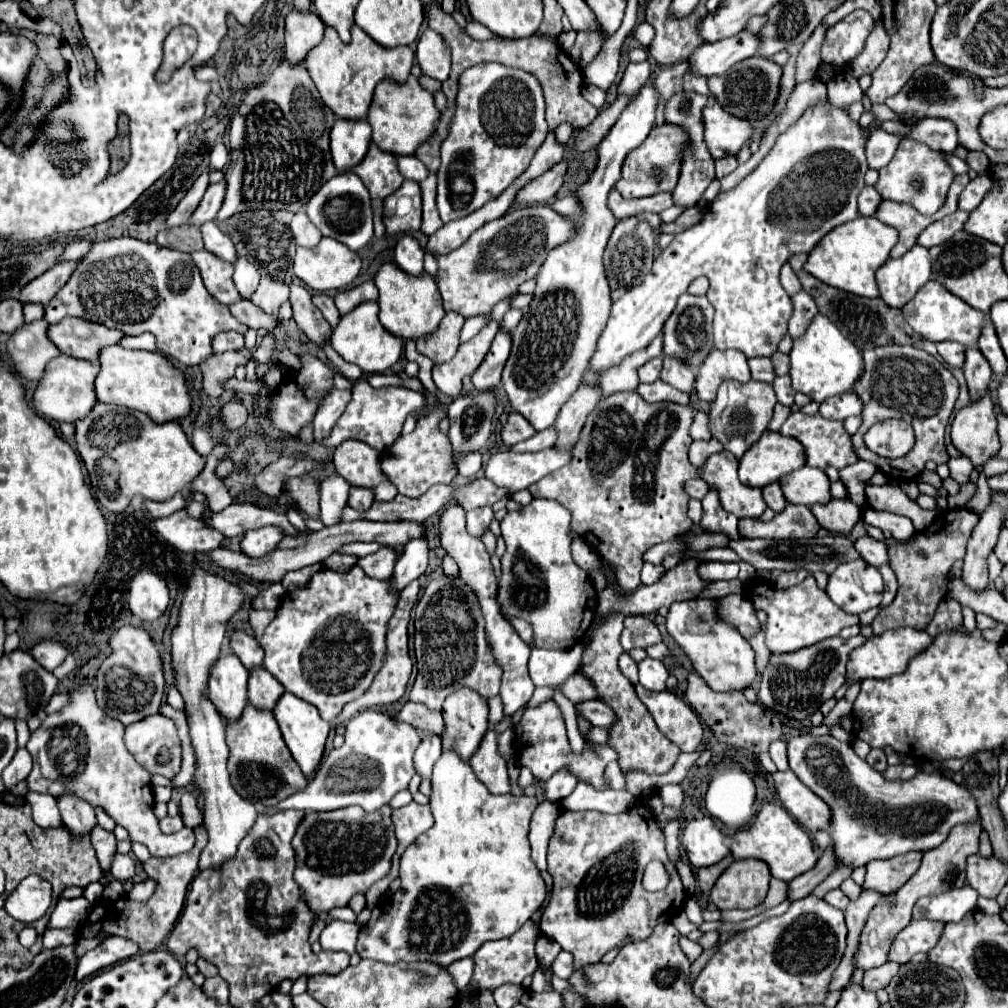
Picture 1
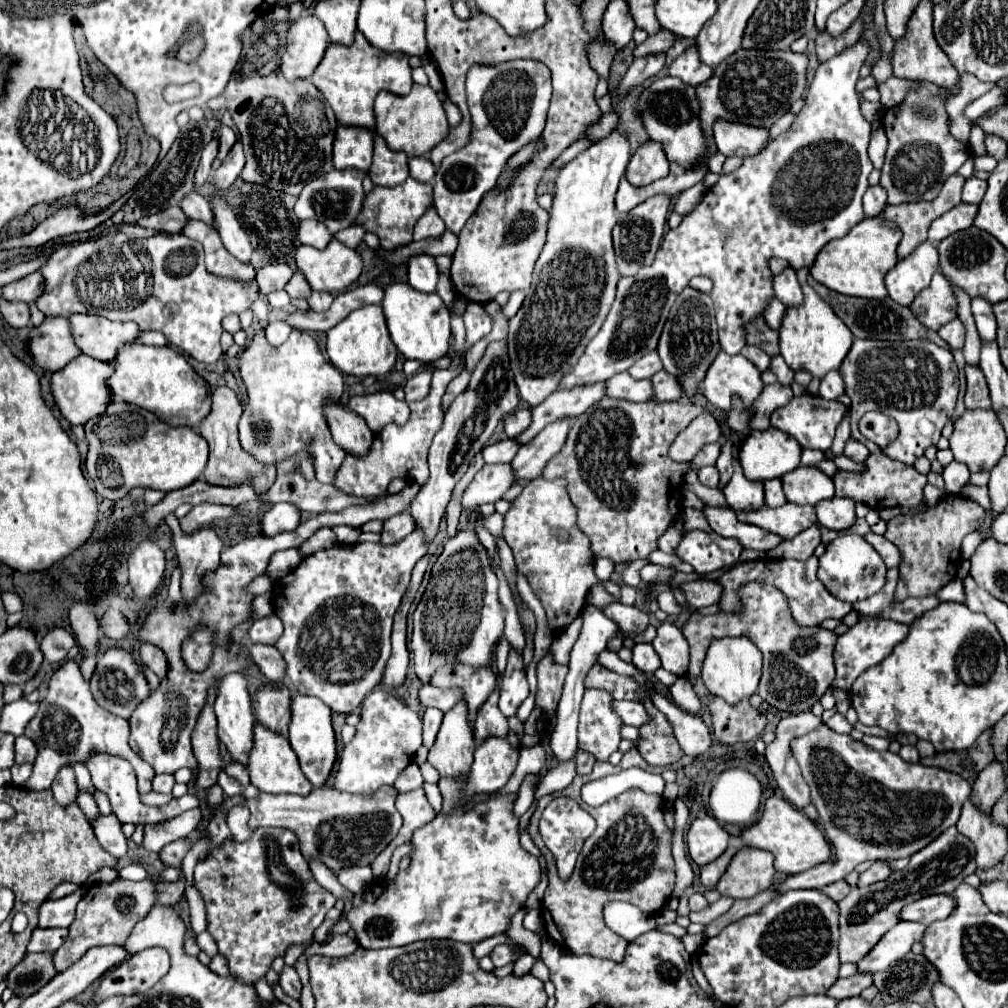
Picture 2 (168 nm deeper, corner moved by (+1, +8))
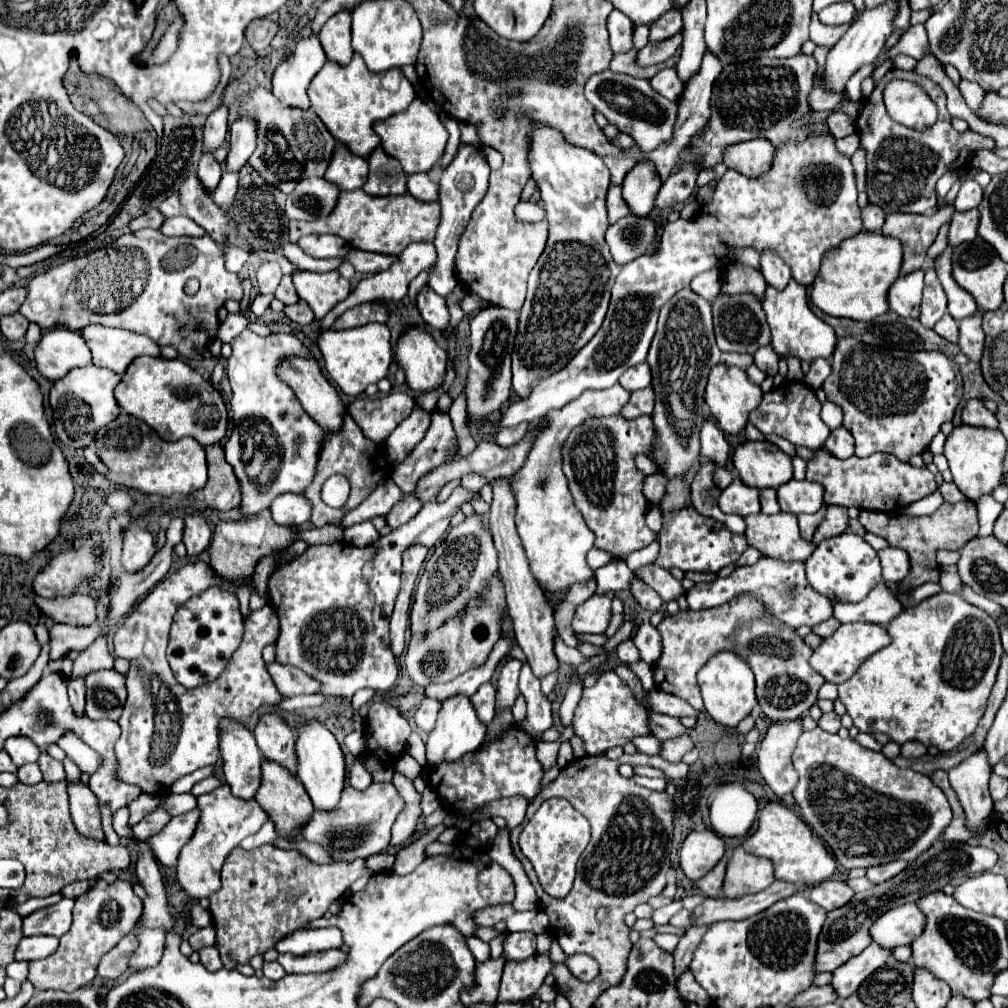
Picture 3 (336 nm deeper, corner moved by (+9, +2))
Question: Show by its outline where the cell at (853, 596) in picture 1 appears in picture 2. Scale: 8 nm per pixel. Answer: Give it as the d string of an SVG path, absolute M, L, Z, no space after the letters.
M843 533L837 539L833 539L827 545L825 553L819 557L817 577L829 589L831 595L835 595L841 601L855 603L875 595L885 585L885 573L887 567L881 555L865 541L865 537L855 533Z

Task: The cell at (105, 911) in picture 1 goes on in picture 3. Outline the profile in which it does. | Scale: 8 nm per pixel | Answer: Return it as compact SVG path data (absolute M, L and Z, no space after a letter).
M117 879L107 885L105 881L95 881L95 885L75 899L73 907L73 925L61 937L57 953L51 959L39 959L29 963L29 981L35 989L59 989L59 991L77 991L89 985L97 975L97 965L101 957L125 937L137 923L141 913L141 899L133 893L133 885Z

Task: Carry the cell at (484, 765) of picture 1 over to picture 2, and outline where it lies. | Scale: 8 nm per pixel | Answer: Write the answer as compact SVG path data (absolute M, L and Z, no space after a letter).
M495 689L477 711L477 719L475 719L477 743L481 743L487 735L507 735L509 733L507 719L501 715L497 707L497 699L499 699L499 689Z

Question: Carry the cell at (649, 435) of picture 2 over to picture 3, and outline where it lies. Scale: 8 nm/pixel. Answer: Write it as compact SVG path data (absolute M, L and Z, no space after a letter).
M613 415L583 421L563 445L563 473L575 505L595 533L595 547L607 551L613 559L625 561L633 551L657 539L657 533L645 523L649 509L649 501L643 495L645 473L635 465L635 455L649 455L649 441L653 441L653 419L649 415L633 421Z

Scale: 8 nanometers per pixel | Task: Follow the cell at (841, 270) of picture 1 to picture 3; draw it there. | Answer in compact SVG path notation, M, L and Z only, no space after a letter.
M861 231L857 237L849 237L849 241L841 243L841 249L833 249L833 253L821 261L821 273L811 285L813 305L827 315L857 321L873 321L887 313L887 289L899 277L901 253L901 241L883 233Z

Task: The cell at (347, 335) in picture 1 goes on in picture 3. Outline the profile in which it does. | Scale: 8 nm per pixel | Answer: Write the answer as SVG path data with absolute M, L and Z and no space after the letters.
M369 323L361 325L357 329L345 329L345 331L325 331L319 333L317 345L325 359L325 369L329 377L343 389L347 395L359 395L365 391L367 385L381 381L387 371L393 357L391 351L391 335L385 323Z

